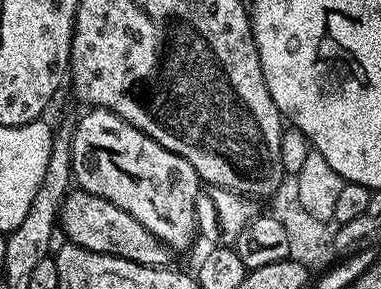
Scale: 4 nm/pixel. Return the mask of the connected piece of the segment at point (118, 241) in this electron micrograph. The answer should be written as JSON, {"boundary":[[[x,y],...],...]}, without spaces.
{"boundary":[[[82,190],[68,191],[62,197],[57,209],[57,224],[62,235],[64,232],[67,235],[66,239],[79,248],[84,248],[90,252],[109,254],[117,258],[125,258],[138,264],[159,266],[164,263],[164,245],[160,244],[154,236],[151,236],[137,222],[137,218],[125,214],[125,210],[113,206],[113,202],[109,202],[97,194],[89,194]]]}

